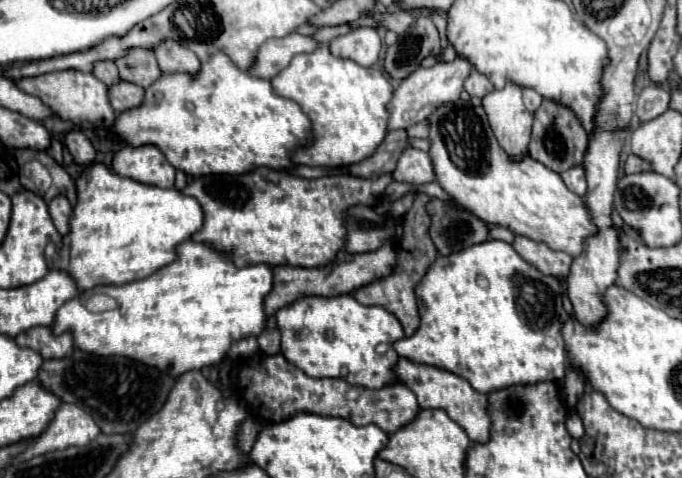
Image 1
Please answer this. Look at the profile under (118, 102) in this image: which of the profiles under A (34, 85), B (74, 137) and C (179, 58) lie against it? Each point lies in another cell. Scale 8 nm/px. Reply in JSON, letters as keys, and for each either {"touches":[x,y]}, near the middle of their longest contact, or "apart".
{"A":{"touches":[109,101]},"B":"apart","C":"apart"}

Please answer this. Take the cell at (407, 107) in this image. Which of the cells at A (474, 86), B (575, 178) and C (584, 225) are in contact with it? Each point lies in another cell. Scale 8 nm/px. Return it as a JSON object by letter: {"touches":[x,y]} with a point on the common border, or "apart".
{"A":{"touches":[466,79]},"B":"apart","C":{"touches":[440,105]}}

